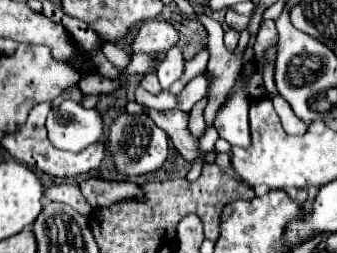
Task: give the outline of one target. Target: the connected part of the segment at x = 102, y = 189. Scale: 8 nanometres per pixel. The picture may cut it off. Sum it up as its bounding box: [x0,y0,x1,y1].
[80,179,144,209]

